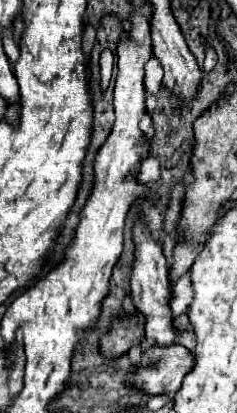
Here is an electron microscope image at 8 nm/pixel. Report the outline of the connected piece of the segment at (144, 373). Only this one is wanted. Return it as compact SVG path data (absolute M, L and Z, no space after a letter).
M153 346L147 354L141 356L137 364L139 372L131 376L139 388L147 394L175 394L181 388L183 376L191 372L195 364L195 354L191 354L185 346L171 346L171 348L157 348Z

